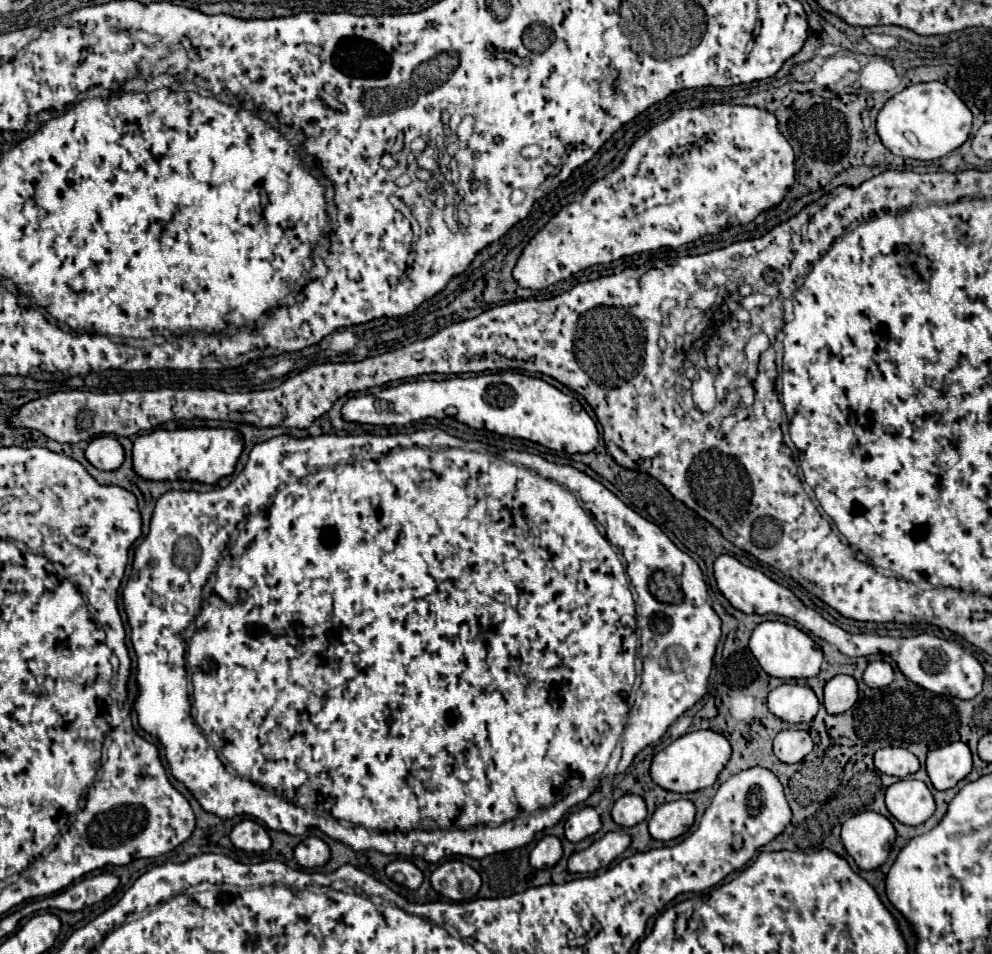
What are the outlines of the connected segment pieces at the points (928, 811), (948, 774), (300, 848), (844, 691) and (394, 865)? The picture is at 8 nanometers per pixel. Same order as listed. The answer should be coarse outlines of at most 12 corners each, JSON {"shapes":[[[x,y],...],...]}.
{"shapes":[[[920,780],[888,786],[886,806],[902,824],[934,814],[934,796]],[[964,742],[928,754],[936,790],[954,788],[972,770]],[[308,836],[294,856],[304,868],[318,868],[330,860],[330,848]],[[834,676],[824,686],[828,714],[856,704],[858,684],[852,676]],[[394,860],[386,876],[400,886],[416,890],[422,872],[408,860]]]}

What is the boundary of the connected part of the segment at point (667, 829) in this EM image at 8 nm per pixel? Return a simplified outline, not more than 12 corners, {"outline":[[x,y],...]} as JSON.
{"outline":[[690,800],[662,804],[648,822],[652,838],[668,842],[694,824]]}

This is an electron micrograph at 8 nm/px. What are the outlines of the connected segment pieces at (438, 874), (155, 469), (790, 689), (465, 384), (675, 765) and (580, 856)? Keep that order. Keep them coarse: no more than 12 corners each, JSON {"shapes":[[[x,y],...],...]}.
{"shapes":[[[450,860],[430,876],[432,888],[454,902],[480,890],[468,864]],[[158,428],[134,440],[146,480],[214,484],[234,472],[232,428]],[[782,684],[770,692],[770,712],[798,724],[820,702],[808,686]],[[520,372],[352,396],[342,418],[408,424],[448,406],[470,428],[592,452],[582,404]],[[714,730],[680,736],[652,760],[664,790],[716,782],[732,754]],[[608,832],[590,848],[574,852],[570,872],[610,866],[632,838]]]}

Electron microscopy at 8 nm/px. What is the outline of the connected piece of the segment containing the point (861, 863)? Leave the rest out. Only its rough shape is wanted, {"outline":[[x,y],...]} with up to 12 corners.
{"outline":[[860,812],[842,842],[860,870],[882,866],[896,840],[892,822]]}

